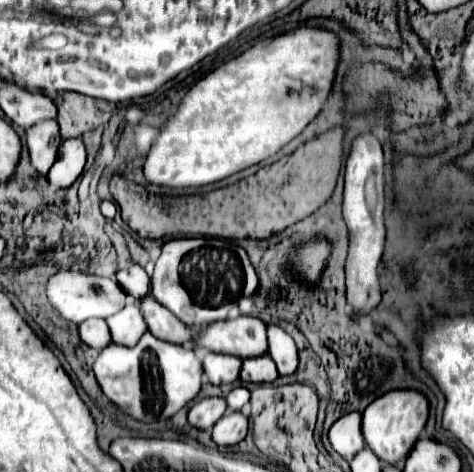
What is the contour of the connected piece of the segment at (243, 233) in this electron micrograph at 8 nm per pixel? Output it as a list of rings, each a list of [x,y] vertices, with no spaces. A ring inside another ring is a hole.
[[[331,129],[329,137],[315,137],[315,143],[301,145],[295,153],[279,159],[275,165],[263,167],[259,173],[241,179],[235,185],[209,191],[203,195],[157,195],[143,189],[135,181],[129,181],[121,173],[115,173],[109,181],[113,199],[121,209],[123,221],[139,235],[147,239],[163,239],[169,235],[213,235],[225,239],[265,239],[275,231],[281,231],[321,207],[335,189],[341,157],[343,157],[345,129]],[[241,199],[241,203],[229,203]]]

